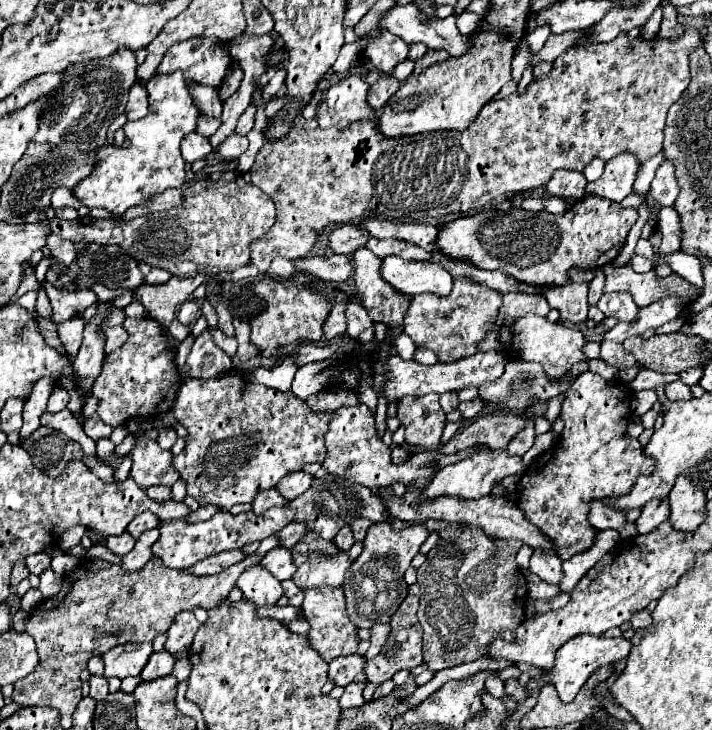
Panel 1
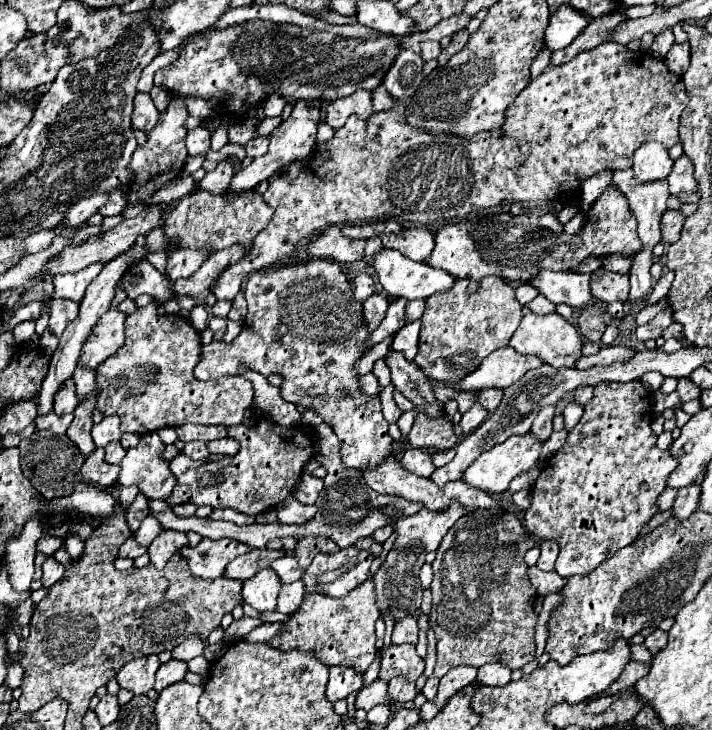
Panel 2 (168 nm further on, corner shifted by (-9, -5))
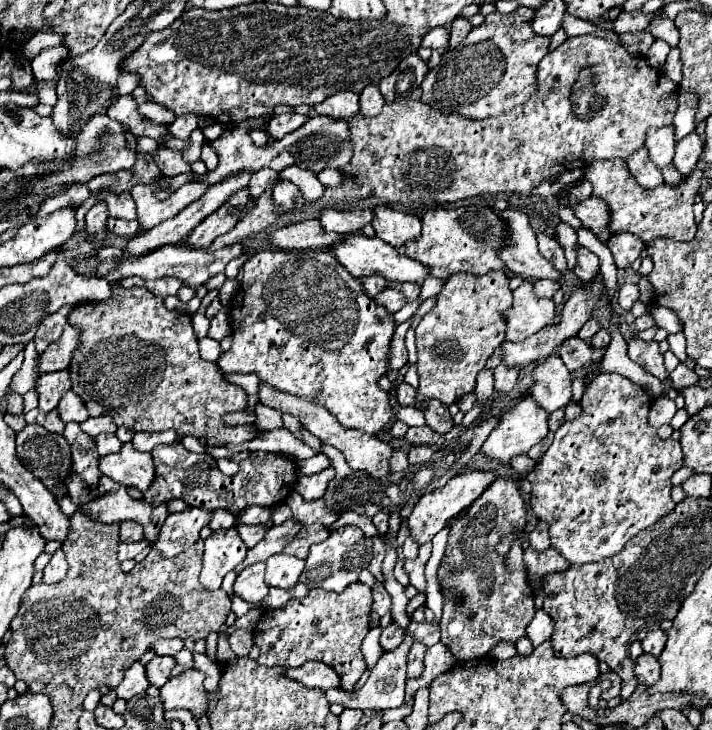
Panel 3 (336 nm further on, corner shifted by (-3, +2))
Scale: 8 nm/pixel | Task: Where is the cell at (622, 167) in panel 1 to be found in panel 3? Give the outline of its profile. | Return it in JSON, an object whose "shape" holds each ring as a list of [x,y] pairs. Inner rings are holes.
{"shape":[[[673,125],[669,127],[651,127],[645,137],[645,149],[649,151],[651,161],[663,169],[671,163],[673,151],[675,151],[675,139],[673,139]]]}

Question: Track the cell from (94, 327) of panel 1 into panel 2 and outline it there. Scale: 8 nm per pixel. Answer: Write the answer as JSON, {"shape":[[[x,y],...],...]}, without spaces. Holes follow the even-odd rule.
{"shape":[[[91,392],[87,396],[87,400],[79,402],[79,406],[73,412],[75,420],[67,428],[67,436],[79,448],[79,452],[83,454],[85,460],[95,452],[95,444],[93,444],[93,438],[91,438],[91,426],[93,426],[91,412],[93,412],[93,408],[95,408],[95,392]]]}

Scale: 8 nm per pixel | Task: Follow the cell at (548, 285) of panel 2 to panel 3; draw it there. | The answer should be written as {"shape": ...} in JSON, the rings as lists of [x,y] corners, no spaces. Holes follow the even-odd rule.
{"shape":[[[501,211],[501,217],[505,219],[509,227],[507,241],[499,249],[499,257],[505,261],[507,269],[523,277],[525,281],[537,281],[537,279],[551,279],[561,281],[563,275],[549,263],[545,257],[541,257],[535,241],[535,231],[531,229],[527,215],[521,211]]]}

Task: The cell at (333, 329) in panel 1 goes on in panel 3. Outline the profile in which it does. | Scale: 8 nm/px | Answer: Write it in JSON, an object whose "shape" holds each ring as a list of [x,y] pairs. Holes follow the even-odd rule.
{"shape":[[[383,289],[383,293],[379,293],[379,297],[373,297],[373,299],[375,299],[375,303],[383,305],[389,313],[395,313],[405,305],[405,297],[397,289]]]}

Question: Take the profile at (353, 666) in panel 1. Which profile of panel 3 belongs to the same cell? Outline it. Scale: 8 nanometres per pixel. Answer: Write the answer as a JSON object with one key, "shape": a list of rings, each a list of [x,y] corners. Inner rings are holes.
{"shape":[[[307,661],[301,667],[287,669],[287,677],[301,681],[305,687],[319,687],[323,691],[339,687],[339,673],[335,673],[329,665],[323,665],[323,661]]]}

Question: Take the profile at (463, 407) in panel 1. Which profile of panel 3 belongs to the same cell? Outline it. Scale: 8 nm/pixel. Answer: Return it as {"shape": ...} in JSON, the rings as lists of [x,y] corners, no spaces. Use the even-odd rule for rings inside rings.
{"shape":[[[503,363],[497,365],[495,371],[493,371],[495,391],[497,393],[509,393],[515,387],[515,383],[517,383],[517,375],[519,375],[519,369],[509,369]]]}

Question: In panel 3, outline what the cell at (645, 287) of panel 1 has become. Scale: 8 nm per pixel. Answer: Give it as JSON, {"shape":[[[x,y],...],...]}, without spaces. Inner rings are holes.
{"shape":[[[579,247],[577,251],[577,265],[575,265],[575,275],[583,281],[583,283],[591,283],[599,277],[599,257],[595,253],[591,253],[585,247]]]}

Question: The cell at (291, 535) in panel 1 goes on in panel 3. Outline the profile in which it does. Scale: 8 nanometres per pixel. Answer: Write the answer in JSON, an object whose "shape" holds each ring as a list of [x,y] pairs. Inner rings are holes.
{"shape":[[[237,525],[237,531],[247,547],[255,547],[265,537],[267,527],[263,527],[263,525],[255,525],[255,527],[253,525]]]}

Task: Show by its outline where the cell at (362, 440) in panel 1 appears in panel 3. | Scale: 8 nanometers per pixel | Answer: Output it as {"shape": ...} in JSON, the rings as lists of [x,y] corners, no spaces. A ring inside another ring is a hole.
{"shape":[[[261,251],[255,253],[251,259],[245,261],[243,269],[243,281],[237,289],[237,293],[231,299],[231,317],[233,317],[233,345],[229,351],[223,351],[217,365],[223,373],[257,373],[261,381],[267,381],[267,385],[275,385],[275,389],[285,391],[285,393],[295,393],[297,397],[311,397],[319,405],[323,405],[337,421],[347,427],[347,429],[359,429],[369,435],[377,435],[385,425],[391,421],[391,407],[389,407],[389,397],[387,391],[381,391],[377,387],[377,379],[387,373],[387,353],[389,353],[389,343],[391,335],[395,331],[395,321],[393,315],[387,313],[381,305],[375,305],[371,297],[363,293],[361,281],[351,277],[339,261],[335,261],[331,251]]]}

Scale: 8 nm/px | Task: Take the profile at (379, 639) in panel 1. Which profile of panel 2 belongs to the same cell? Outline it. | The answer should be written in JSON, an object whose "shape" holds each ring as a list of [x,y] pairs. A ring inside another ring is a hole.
{"shape":[[[405,616],[403,620],[399,620],[393,628],[393,644],[417,644],[417,620],[413,616]]]}

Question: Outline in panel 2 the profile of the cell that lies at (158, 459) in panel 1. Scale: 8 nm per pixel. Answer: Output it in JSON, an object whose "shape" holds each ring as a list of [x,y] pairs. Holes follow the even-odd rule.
{"shape":[[[157,432],[153,436],[141,436],[141,444],[127,450],[125,460],[121,460],[117,482],[121,486],[135,484],[147,498],[167,500],[177,480],[169,472],[169,462],[161,458],[163,448],[165,444]]]}

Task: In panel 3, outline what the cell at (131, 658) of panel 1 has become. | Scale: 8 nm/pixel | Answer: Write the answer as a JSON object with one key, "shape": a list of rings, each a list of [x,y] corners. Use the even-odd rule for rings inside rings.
{"shape":[[[135,661],[135,665],[131,665],[127,669],[123,681],[119,683],[119,687],[115,691],[117,691],[117,697],[131,699],[133,695],[145,693],[147,687],[149,687],[149,681],[147,681],[147,673],[145,673],[145,665],[141,661]]]}

